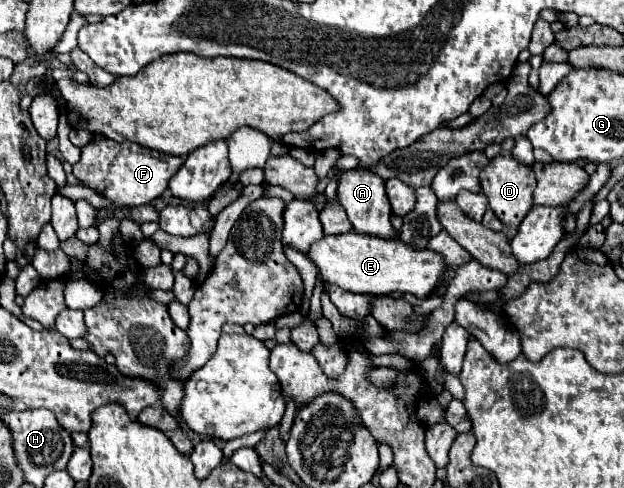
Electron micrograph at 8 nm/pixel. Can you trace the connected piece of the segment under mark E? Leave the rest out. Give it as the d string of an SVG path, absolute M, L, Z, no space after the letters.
M348 231L342 235L324 235L318 243L314 243L308 251L308 259L314 263L318 277L324 283L332 283L350 293L412 293L420 299L426 299L434 287L442 271L448 265L442 261L440 255L428 249L412 249L398 239L380 239L370 235L360 235L356 231Z

